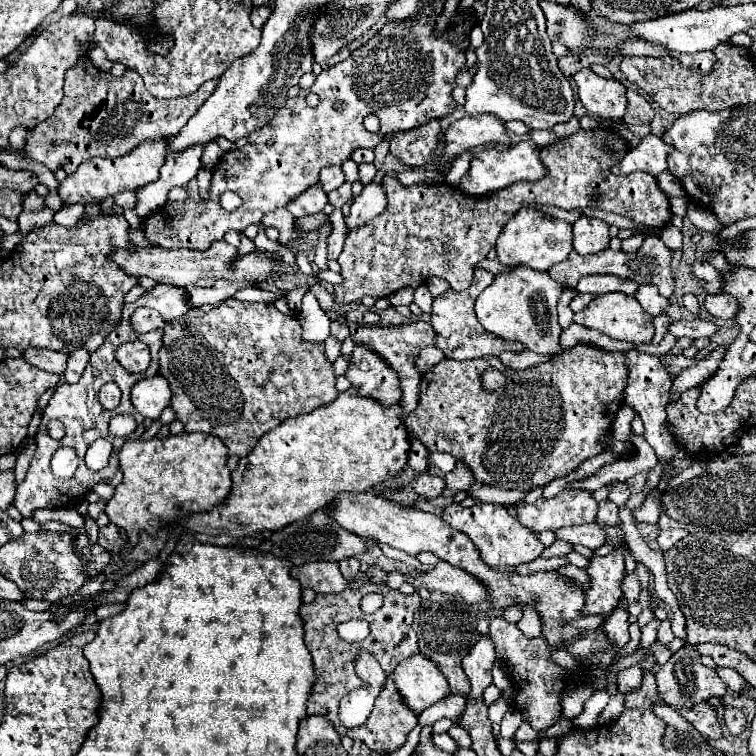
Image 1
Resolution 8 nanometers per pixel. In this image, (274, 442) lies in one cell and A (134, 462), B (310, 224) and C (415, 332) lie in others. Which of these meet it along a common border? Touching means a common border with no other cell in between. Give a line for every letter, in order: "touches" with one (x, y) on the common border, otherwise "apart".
A: touches (213, 506)
B: apart
C: touches (401, 413)

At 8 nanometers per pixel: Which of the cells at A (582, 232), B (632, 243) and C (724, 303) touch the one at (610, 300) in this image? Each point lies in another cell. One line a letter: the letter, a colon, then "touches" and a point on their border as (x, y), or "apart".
A: apart
B: apart
C: apart

